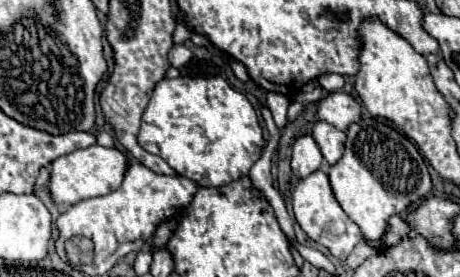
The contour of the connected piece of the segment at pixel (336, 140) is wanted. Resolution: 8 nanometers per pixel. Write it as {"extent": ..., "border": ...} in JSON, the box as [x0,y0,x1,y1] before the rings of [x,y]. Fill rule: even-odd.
{"extent":[312,122,346,166],"border":[[[316,122],[314,130],[312,130],[312,138],[316,140],[322,156],[326,158],[326,162],[330,166],[342,158],[344,144],[346,144],[346,134],[342,130],[334,128],[328,122]]]}

